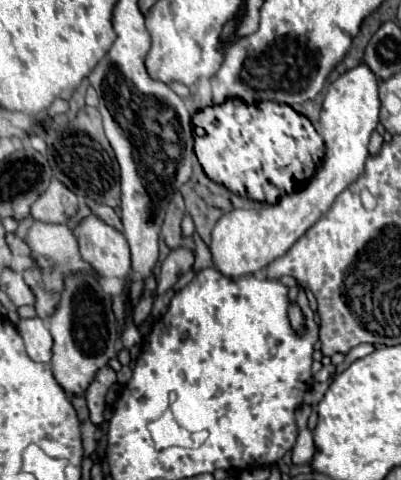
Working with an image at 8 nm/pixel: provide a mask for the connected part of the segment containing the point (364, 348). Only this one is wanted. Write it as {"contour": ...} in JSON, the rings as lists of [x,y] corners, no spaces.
{"contour":[[[362,343],[354,347],[347,353],[345,361],[341,365],[338,365],[336,367],[336,374],[339,374],[341,373],[341,371],[344,371],[347,367],[349,367],[349,365],[351,365],[351,363],[353,363],[353,361],[361,357],[365,357],[369,353],[372,353],[374,350],[375,347],[368,343]]]}

